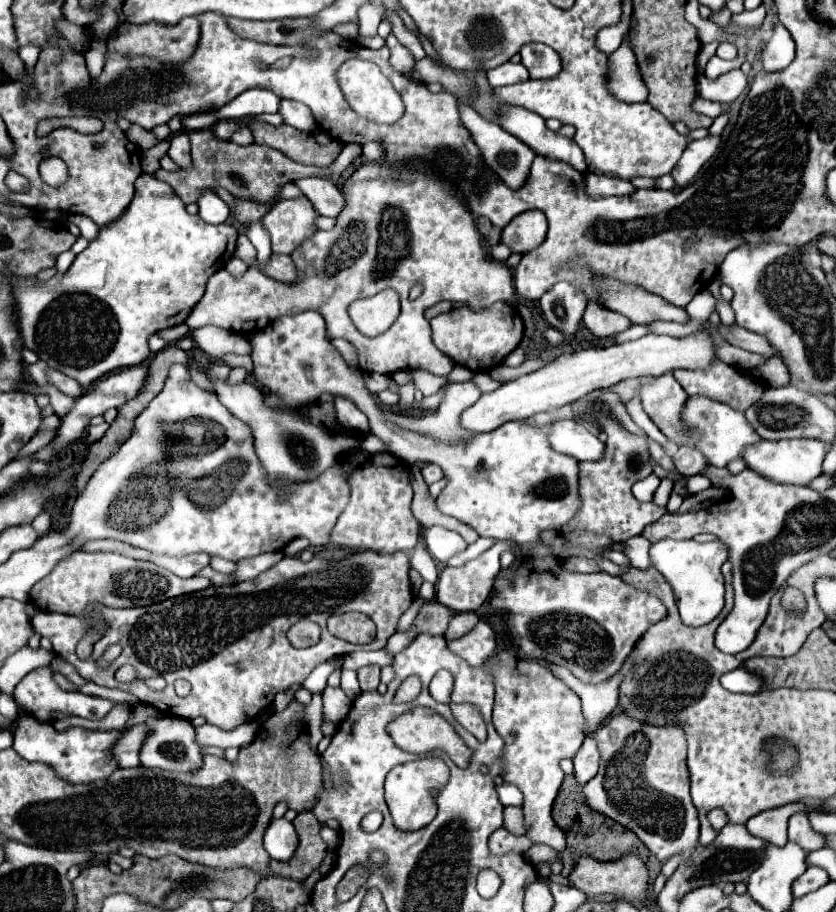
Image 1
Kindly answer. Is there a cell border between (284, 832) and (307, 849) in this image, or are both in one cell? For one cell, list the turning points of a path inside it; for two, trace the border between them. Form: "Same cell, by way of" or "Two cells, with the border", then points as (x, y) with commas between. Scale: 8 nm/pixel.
Two cells, with the border (271, 859), (277, 860), (279, 863), (288, 863), (294, 857), (294, 854), (298, 849), (299, 840), (292, 821)

